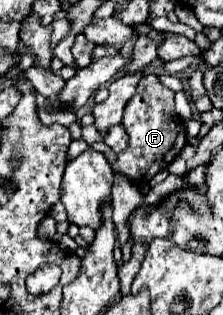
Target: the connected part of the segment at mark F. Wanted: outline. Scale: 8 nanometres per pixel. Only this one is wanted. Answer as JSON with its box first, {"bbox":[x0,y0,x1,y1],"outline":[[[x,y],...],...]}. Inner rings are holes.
{"bbox":[111,75,187,185],"outline":[[[145,75],[139,85],[135,97],[127,103],[123,115],[123,127],[129,135],[129,145],[121,153],[115,155],[111,163],[113,171],[123,173],[133,183],[143,185],[149,183],[161,169],[165,169],[187,145],[187,135],[181,117],[175,113],[173,105],[175,91],[167,89],[157,75]]]}

